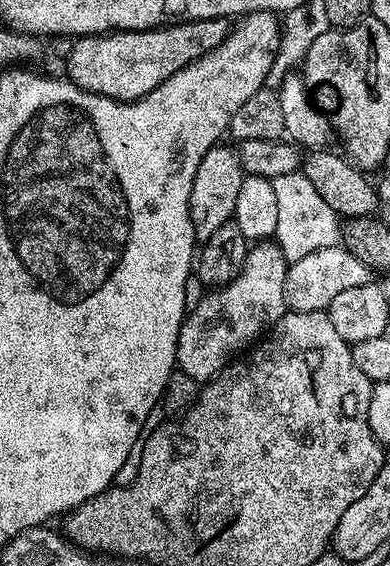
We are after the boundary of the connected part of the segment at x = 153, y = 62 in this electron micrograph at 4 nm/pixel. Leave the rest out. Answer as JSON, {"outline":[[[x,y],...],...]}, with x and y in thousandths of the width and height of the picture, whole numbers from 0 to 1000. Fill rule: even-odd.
{"outline":[[[528,32],[423,42],[351,57],[259,57],[251,64],[208,64],[190,69],[190,88],[179,88],[179,102],[169,108],[169,134],[187,148],[231,166],[251,166],[285,177],[362,177],[374,166],[385,166],[385,159],[426,145],[426,138],[556,85],[585,65],[587,55],[582,34]]]}

